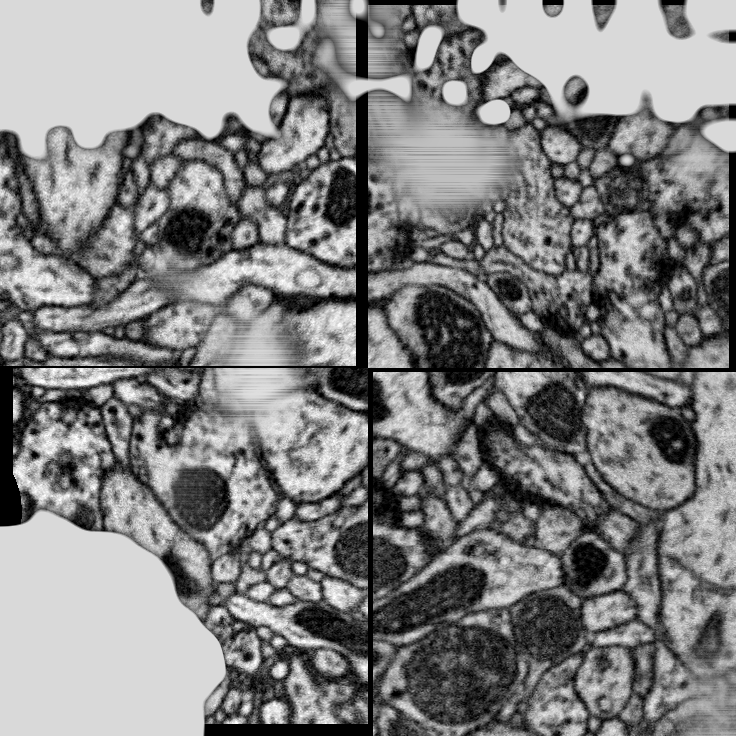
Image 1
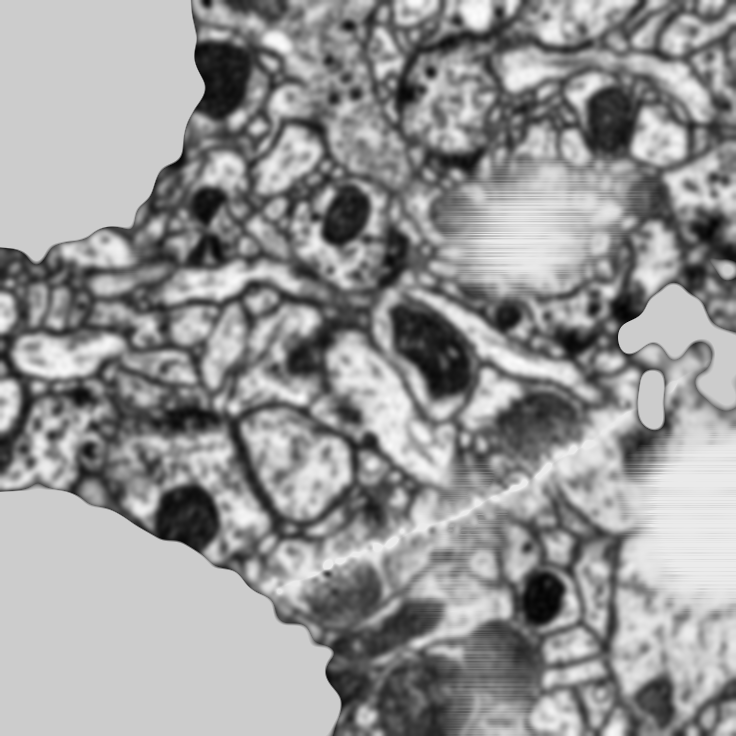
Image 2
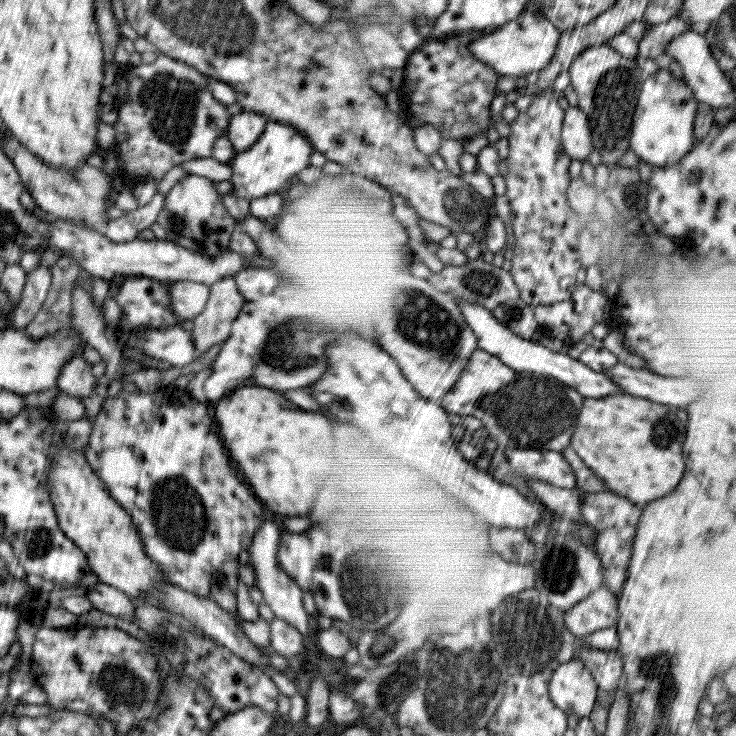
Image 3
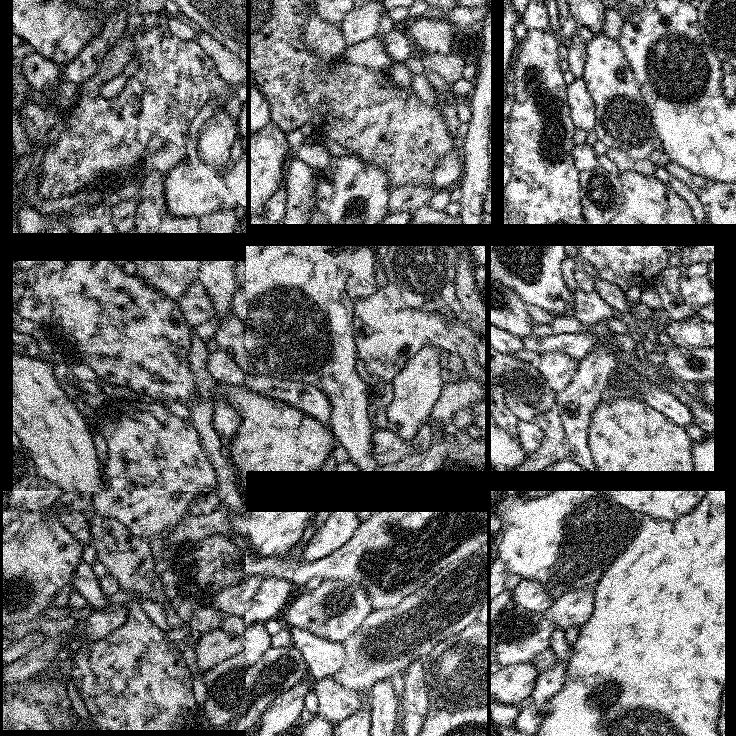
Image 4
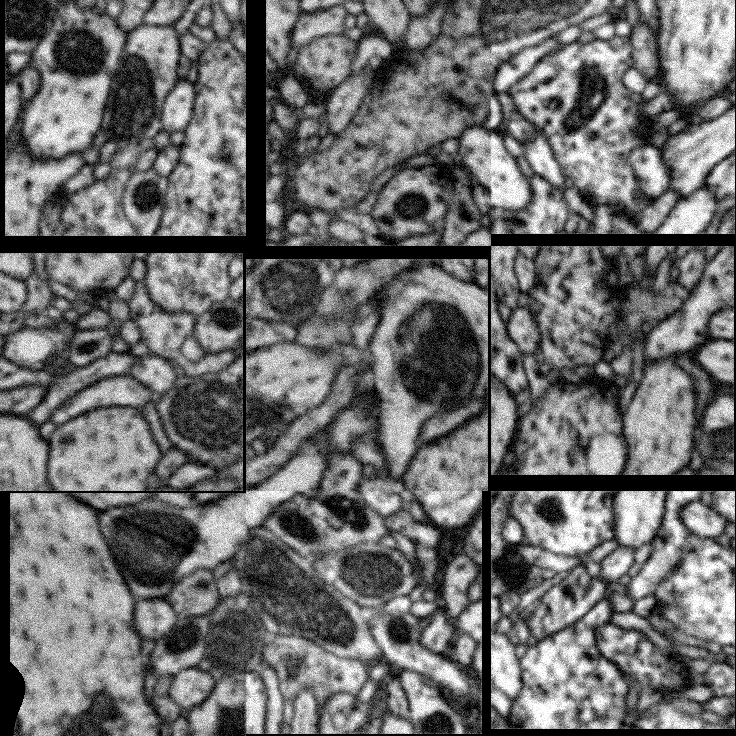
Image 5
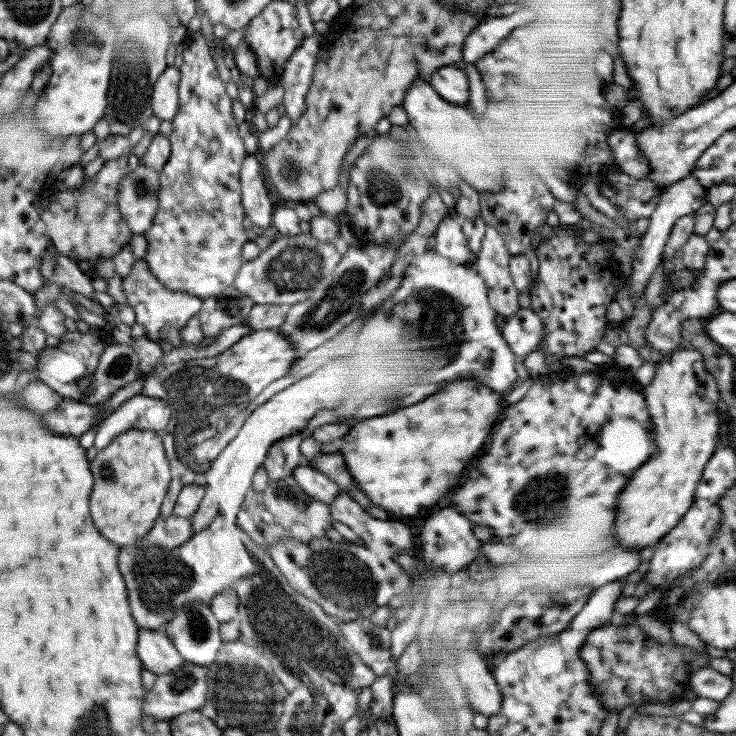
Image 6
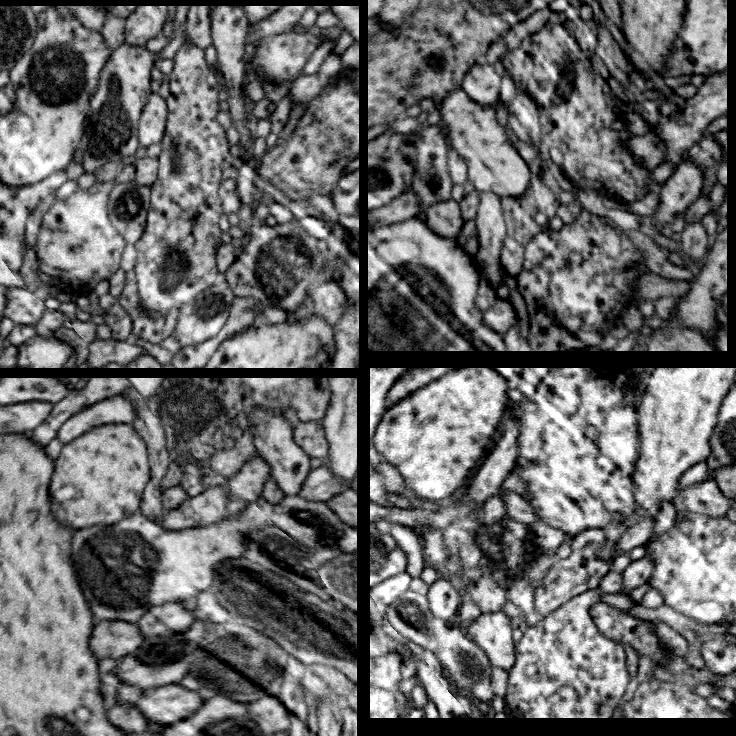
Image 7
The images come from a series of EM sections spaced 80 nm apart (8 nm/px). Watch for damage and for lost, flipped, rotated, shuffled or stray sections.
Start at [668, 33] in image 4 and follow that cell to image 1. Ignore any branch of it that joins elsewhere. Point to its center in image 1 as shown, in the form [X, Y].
[639, 133]

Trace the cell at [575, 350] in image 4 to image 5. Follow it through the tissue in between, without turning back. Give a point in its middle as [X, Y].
[115, 364]

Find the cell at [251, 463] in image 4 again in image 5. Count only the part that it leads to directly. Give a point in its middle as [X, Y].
[457, 483]

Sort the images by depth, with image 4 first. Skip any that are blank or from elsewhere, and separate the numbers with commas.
4, 7, 5, 6, 3, 2, 1

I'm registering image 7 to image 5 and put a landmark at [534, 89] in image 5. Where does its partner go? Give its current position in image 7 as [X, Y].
[521, 65]

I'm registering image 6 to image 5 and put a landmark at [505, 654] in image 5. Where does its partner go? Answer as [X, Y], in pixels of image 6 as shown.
[478, 665]

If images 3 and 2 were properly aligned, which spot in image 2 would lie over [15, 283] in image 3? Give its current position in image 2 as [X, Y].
[39, 288]

